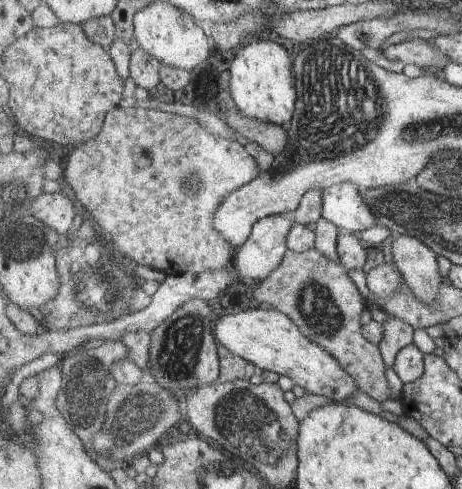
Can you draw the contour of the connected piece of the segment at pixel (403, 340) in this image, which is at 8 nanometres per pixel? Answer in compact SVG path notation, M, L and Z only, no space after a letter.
M390 315L384 322L385 335L379 347L386 366L393 366L398 353L415 342L414 327L396 315Z

